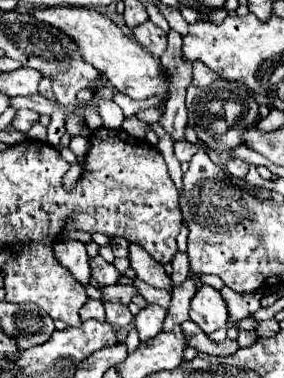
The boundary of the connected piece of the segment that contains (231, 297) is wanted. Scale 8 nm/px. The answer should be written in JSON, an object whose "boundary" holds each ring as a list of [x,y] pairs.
{"boundary":[[[222,287],[220,293],[228,305],[228,315],[234,321],[242,321],[242,319],[254,315],[260,309],[260,301],[264,297],[262,289],[258,289],[256,293],[236,293],[228,287]]]}

